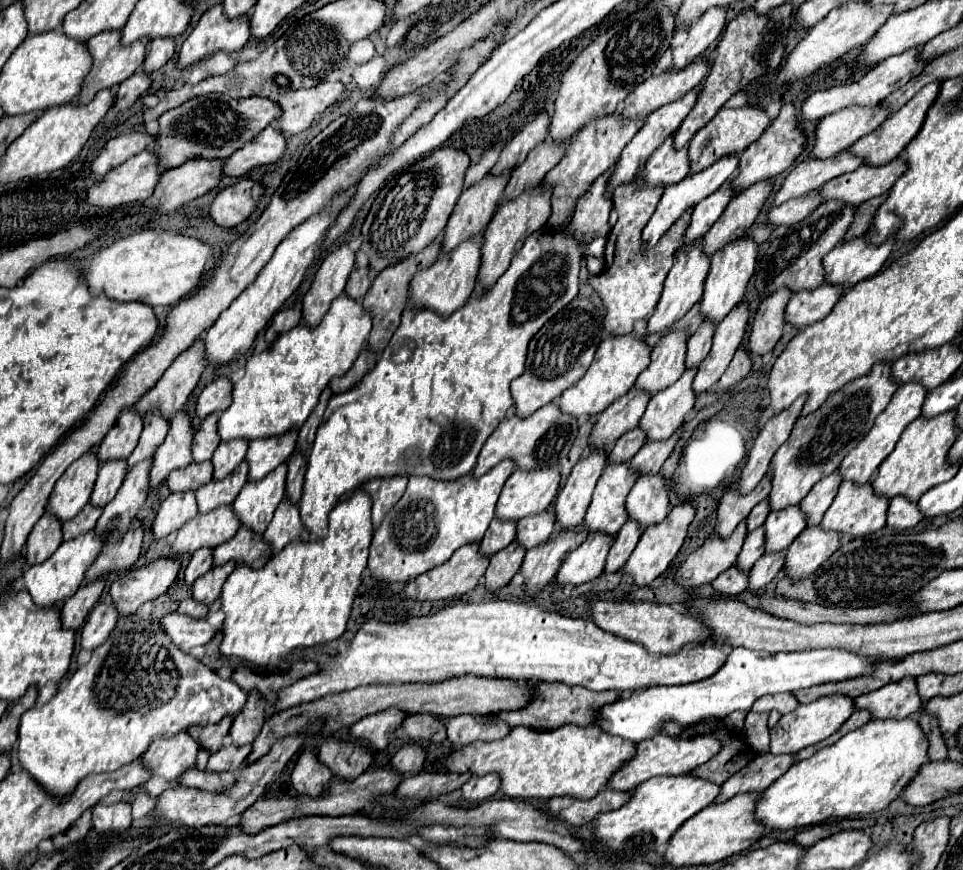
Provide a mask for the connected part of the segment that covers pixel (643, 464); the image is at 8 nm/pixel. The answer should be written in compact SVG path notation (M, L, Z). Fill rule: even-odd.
M682 427L672 437L664 439L664 441L648 441L646 445L642 445L642 449L630 461L632 469L636 469L640 475L644 475L644 473L658 473L662 463L674 451L680 435L682 435Z

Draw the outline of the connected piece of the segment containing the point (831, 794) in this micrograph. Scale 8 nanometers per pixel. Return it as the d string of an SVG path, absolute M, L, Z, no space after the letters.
M916 717L874 719L810 759L794 763L760 797L758 821L772 831L854 819L886 809L928 763L928 739Z

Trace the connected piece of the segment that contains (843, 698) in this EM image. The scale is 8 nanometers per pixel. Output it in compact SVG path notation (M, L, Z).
M842 693L820 697L808 705L798 705L792 713L782 715L778 725L770 731L770 741L772 741L770 753L774 753L774 755L776 753L798 753L800 749L830 737L836 729L840 729L840 725L852 713L854 713L854 699L848 695L842 695Z

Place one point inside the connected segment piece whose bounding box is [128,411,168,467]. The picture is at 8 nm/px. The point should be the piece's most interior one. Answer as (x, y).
(155, 427)

